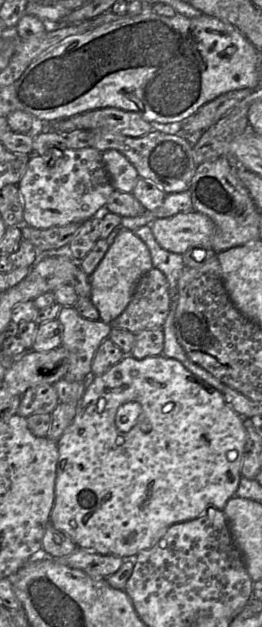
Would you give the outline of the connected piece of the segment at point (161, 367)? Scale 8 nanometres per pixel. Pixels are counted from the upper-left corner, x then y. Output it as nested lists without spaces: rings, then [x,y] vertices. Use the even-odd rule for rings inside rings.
[[[162,354],[139,360],[131,355],[124,356],[106,372],[91,376],[86,382],[87,387],[78,405],[76,416],[57,442],[54,504],[49,517],[49,522],[57,530],[67,534],[80,548],[102,555],[135,559],[139,552],[154,546],[171,526],[196,519],[208,508],[223,511],[227,501],[235,496],[242,477],[241,463],[246,444],[246,429],[244,418],[226,403],[220,391],[191,373],[179,361]]]

